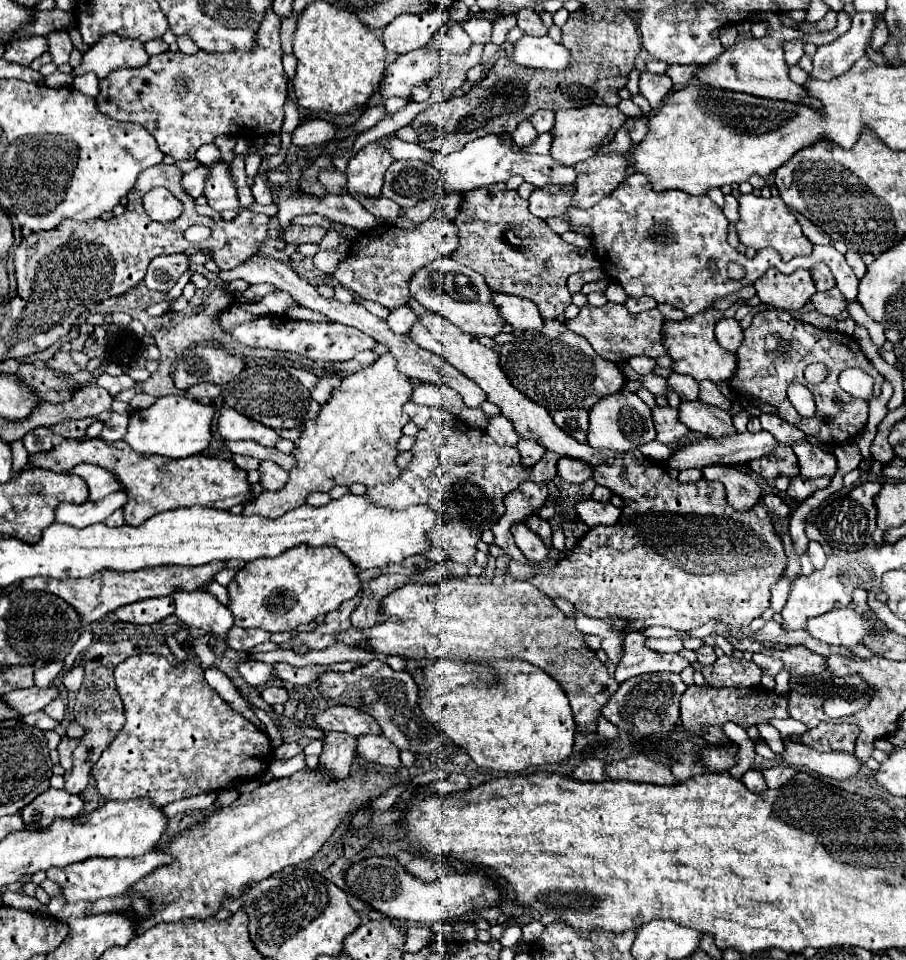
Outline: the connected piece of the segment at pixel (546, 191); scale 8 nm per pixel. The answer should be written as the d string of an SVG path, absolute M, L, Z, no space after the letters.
M538 187L530 195L530 211L540 217L548 219L554 215L562 215L572 205L572 195L576 193L574 187Z

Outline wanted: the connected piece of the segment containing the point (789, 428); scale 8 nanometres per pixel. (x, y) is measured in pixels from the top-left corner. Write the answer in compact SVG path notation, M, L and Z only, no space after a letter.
M762 415L760 417L760 423L762 423L762 429L770 431L784 445L790 445L792 447L794 443L806 439L806 435L800 429L796 429L794 425L786 423L784 419L780 419L776 415Z

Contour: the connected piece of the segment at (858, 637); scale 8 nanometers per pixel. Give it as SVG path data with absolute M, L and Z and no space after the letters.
M848 603L828 611L828 615L808 619L806 631L826 645L856 647L864 645L862 639L868 635L888 633L888 627L872 609L868 615L860 615L860 607L856 607L856 603Z

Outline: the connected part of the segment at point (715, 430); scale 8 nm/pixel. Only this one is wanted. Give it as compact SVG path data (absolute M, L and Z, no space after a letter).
M682 401L678 419L692 431L698 431L706 437L726 437L736 435L732 415L720 407L712 407L700 401Z

